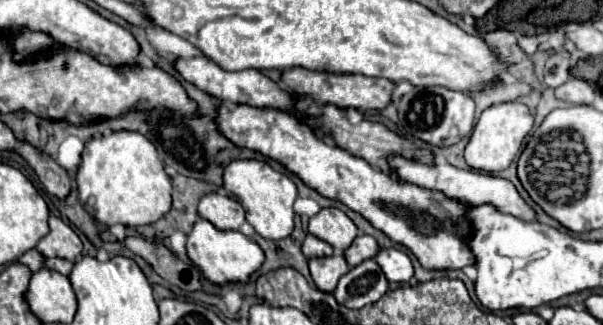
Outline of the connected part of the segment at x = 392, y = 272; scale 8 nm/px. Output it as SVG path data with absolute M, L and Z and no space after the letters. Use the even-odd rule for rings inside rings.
M382 248L376 258L374 258L382 272L386 274L388 282L408 282L414 276L412 262L406 252L396 250L396 248Z

